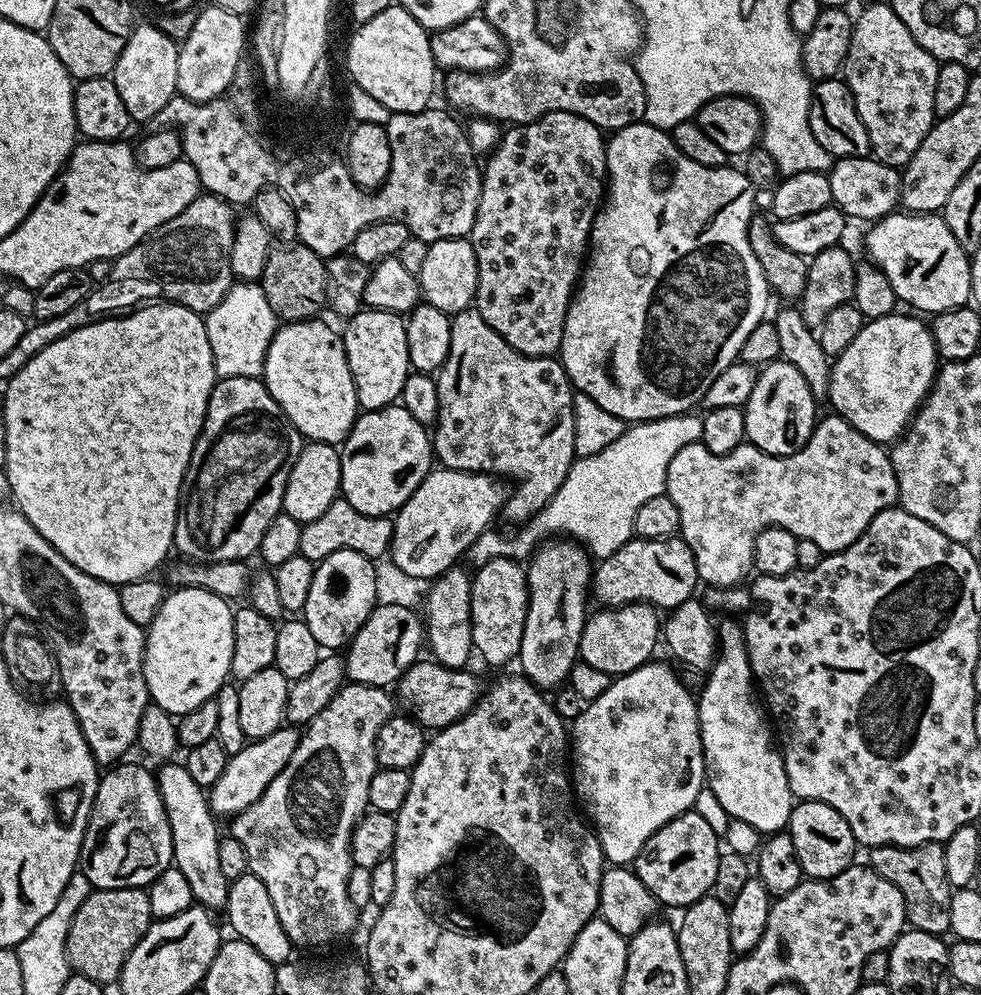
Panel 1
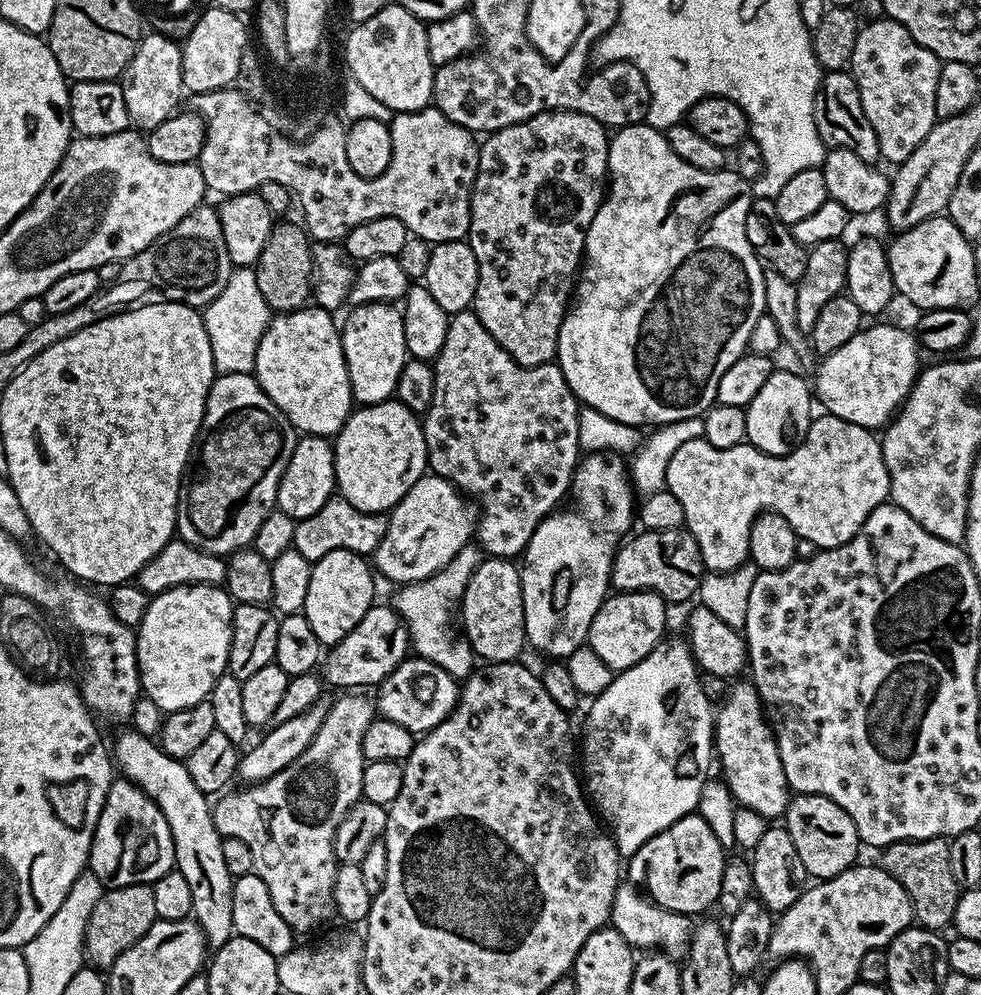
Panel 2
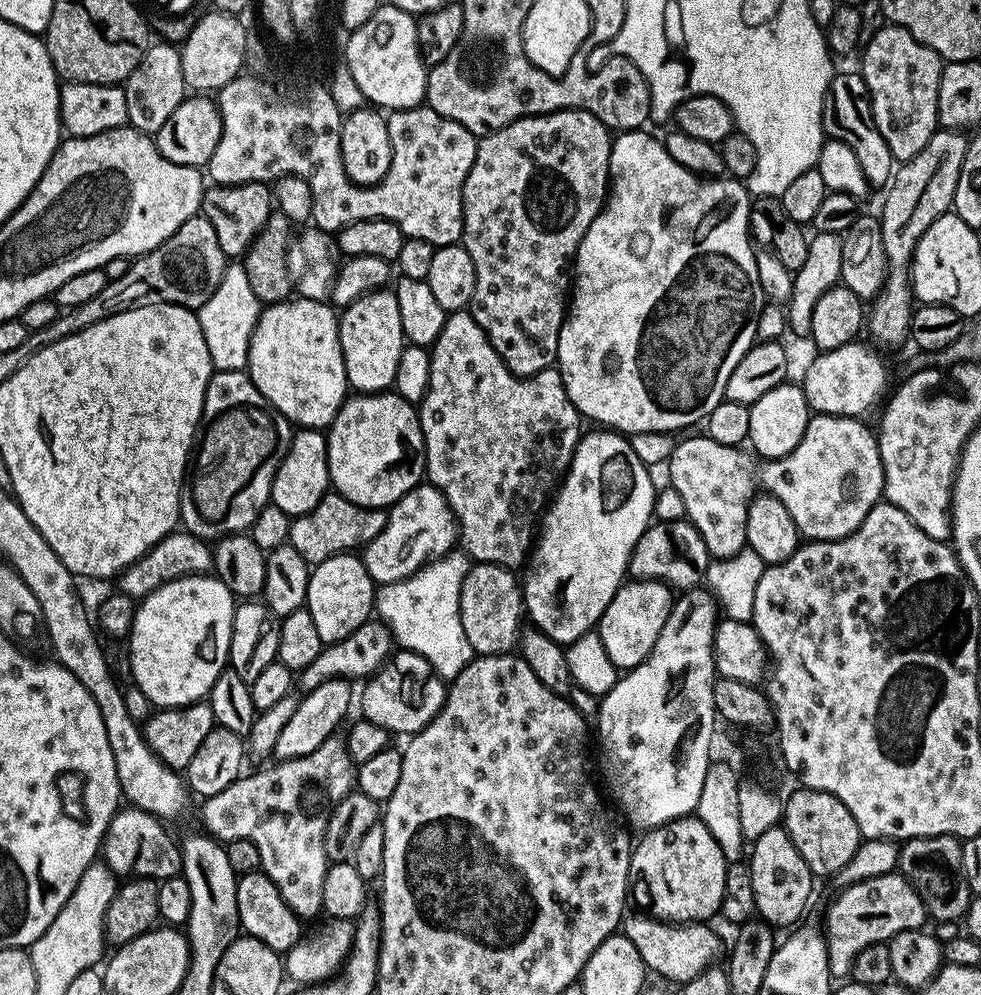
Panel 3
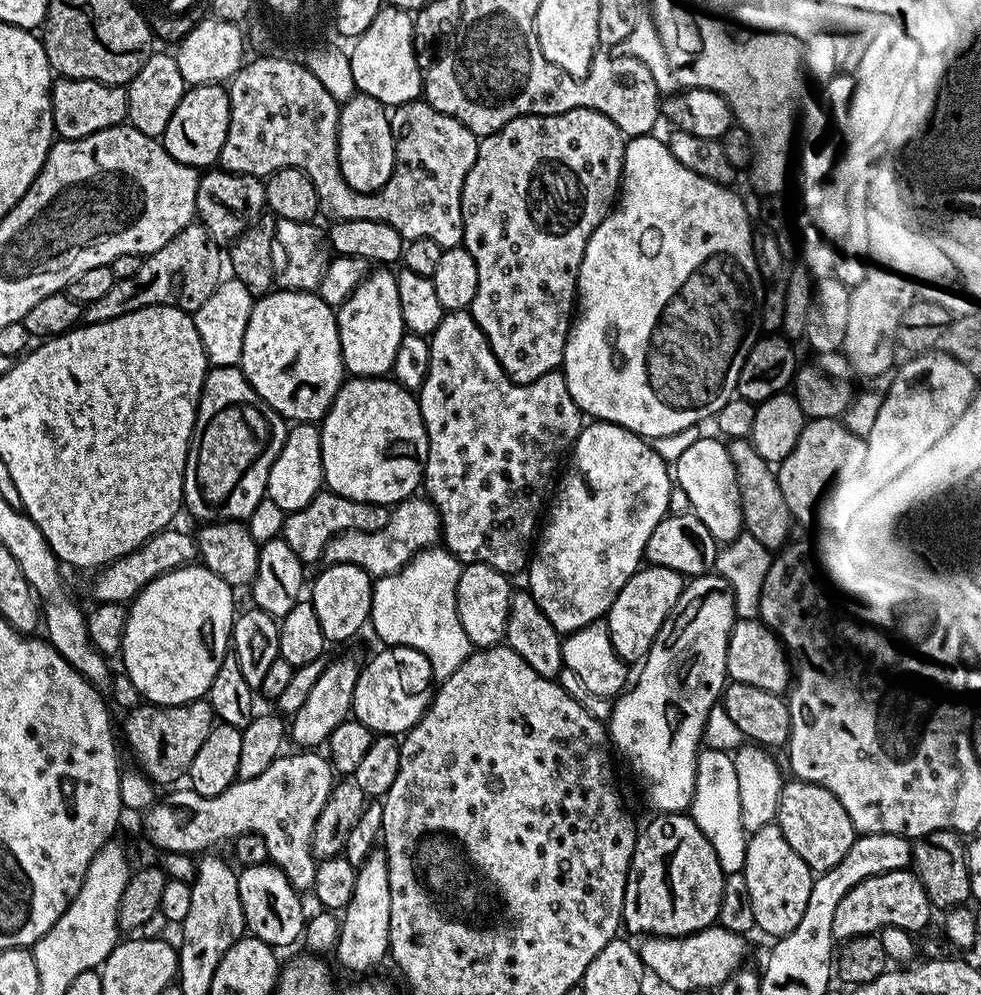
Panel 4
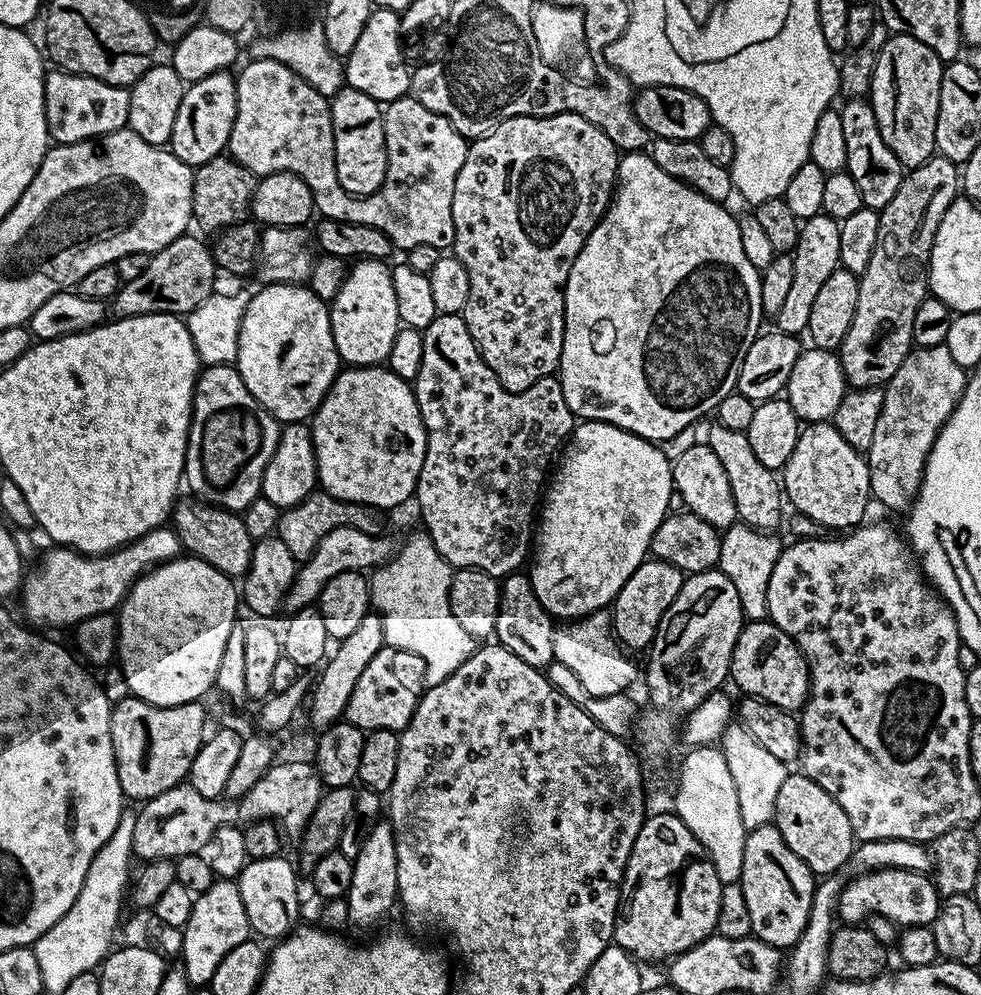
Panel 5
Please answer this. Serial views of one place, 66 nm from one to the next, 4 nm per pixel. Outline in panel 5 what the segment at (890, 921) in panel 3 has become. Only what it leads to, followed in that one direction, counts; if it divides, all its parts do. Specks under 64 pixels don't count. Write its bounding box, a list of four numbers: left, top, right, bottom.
[838,868,942,926]

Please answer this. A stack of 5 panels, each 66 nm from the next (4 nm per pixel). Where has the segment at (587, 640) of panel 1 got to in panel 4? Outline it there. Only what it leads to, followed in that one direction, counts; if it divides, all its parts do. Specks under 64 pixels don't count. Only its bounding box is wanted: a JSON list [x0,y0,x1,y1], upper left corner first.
[606,564,685,661]

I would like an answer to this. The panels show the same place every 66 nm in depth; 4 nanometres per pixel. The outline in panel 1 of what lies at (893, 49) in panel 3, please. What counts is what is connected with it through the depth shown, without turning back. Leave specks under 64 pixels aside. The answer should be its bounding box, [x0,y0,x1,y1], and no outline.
[842,3,940,166]

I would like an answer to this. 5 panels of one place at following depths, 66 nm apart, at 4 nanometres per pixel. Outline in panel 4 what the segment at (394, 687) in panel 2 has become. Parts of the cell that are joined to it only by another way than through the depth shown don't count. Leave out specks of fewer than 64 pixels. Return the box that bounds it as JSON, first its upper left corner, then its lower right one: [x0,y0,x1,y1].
[351,646,434,737]

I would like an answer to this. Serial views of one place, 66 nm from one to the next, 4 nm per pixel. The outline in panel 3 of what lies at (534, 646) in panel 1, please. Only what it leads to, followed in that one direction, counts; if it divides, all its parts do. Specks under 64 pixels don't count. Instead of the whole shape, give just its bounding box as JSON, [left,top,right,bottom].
[522,430,654,642]

